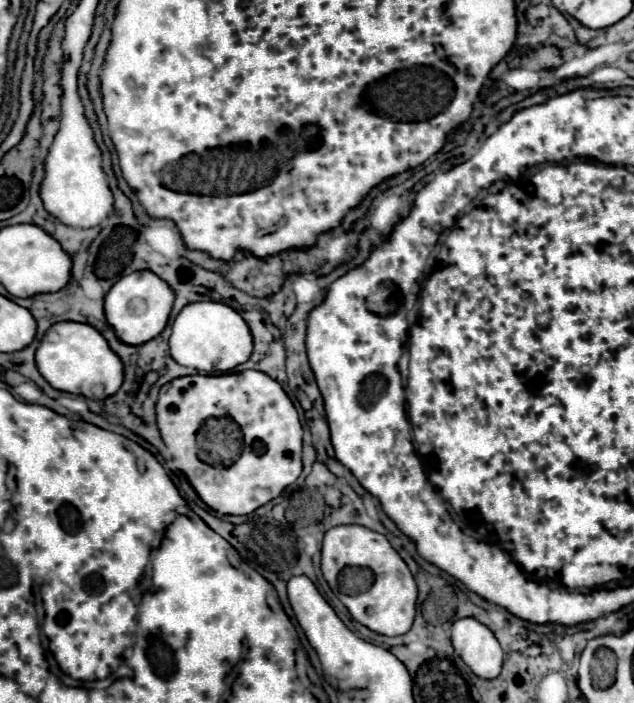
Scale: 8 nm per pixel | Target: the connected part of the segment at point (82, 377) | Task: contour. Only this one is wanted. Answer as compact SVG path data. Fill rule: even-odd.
M72 321L54 323L46 331L36 349L36 367L54 389L96 401L114 395L124 379L122 363L118 355L108 347L106 339L92 325Z

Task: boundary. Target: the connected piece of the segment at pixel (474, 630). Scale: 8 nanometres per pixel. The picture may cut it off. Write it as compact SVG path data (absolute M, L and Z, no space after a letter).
M474 617L458 619L452 625L452 645L462 661L482 679L500 675L504 651L494 633Z

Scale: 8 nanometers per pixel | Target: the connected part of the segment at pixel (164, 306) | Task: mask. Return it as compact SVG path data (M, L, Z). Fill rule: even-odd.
M136 271L112 285L108 295L104 297L104 315L122 343L140 345L162 333L168 323L172 303L174 293L166 281L156 277L152 271Z

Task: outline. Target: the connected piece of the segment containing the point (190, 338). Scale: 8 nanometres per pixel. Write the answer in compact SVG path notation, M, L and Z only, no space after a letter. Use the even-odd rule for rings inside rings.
M212 301L190 303L184 307L172 323L168 345L176 363L192 367L198 373L228 373L252 355L252 335L244 319L232 307Z

